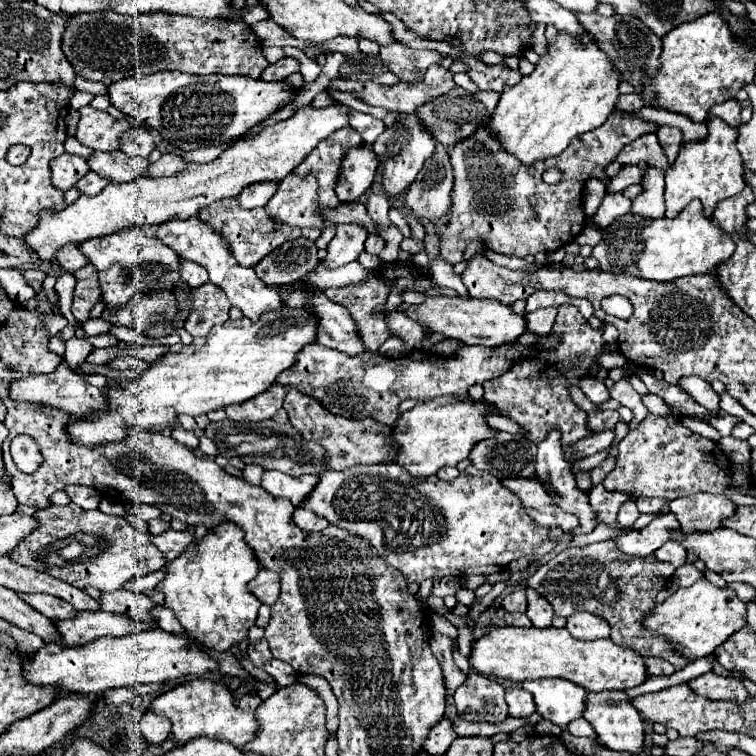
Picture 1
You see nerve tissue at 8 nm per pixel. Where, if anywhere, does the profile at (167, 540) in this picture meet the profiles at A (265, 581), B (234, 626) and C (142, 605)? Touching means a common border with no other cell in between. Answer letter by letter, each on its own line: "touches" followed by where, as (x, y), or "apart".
A: apart
B: touches (181, 553)
C: apart

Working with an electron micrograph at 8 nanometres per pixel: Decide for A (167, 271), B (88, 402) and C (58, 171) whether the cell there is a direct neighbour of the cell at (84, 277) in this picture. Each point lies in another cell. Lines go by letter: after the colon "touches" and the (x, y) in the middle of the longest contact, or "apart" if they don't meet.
A: touches (98, 277)
B: apart
C: apart

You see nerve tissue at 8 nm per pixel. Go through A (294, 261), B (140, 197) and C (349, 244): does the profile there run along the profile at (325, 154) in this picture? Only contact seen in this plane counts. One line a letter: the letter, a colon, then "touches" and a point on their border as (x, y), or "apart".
A: apart
B: touches (317, 144)
C: apart

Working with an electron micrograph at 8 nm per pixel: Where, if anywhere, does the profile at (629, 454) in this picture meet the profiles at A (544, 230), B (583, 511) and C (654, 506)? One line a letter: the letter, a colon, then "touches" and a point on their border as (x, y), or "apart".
A: apart
B: apart
C: touches (653, 496)

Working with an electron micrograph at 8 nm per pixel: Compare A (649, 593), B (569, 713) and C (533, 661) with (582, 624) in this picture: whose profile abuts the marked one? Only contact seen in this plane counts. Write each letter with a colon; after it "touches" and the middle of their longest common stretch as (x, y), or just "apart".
A: touches (595, 615)
B: apart
C: touches (584, 639)

